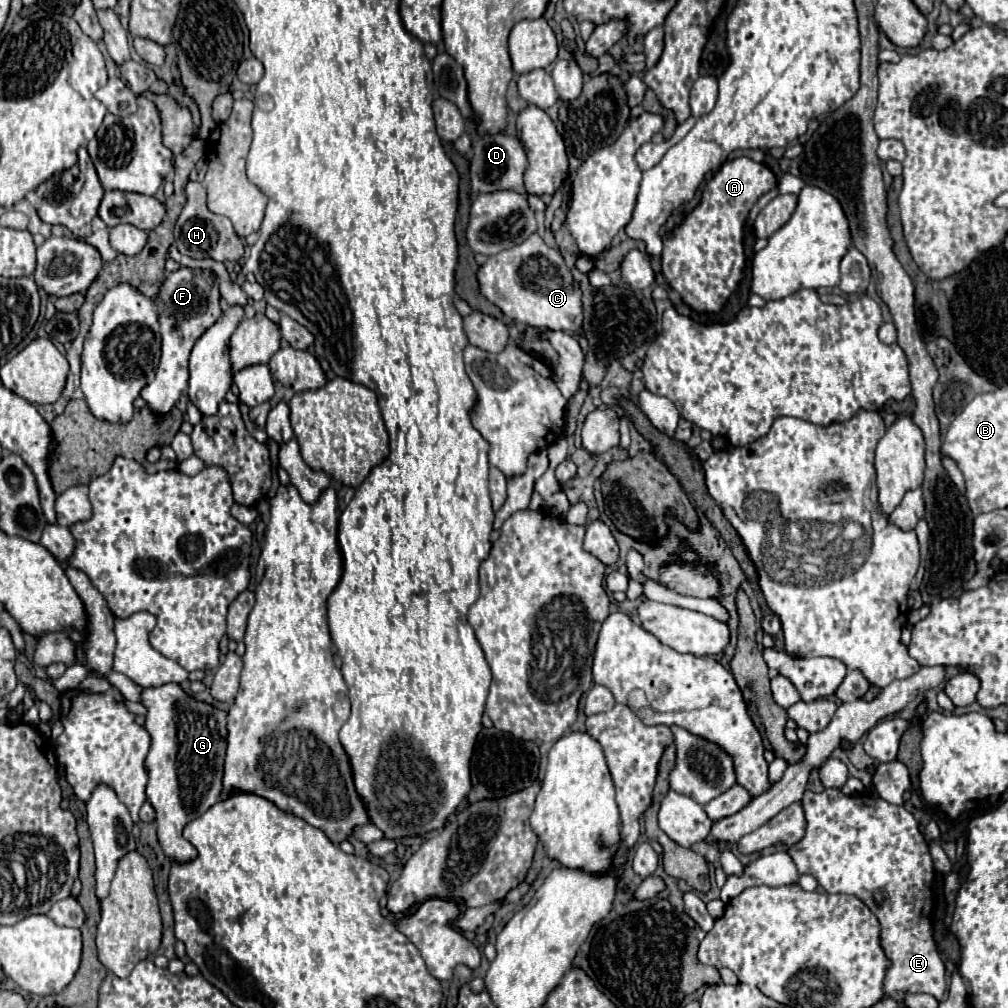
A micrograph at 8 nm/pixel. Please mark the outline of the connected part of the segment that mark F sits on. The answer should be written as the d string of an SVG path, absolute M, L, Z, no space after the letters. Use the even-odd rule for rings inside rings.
M179 268L171 272L161 284L155 298L161 328L161 362L157 366L155 380L141 390L141 398L149 404L151 410L155 410L155 414L167 414L167 410L171 410L179 396L187 390L187 362L191 348L201 338L201 334L221 318L223 312L219 300L219 280L209 270Z

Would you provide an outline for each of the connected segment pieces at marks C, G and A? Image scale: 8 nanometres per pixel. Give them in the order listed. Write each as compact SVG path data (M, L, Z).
M531 234L525 242L503 250L487 260L477 272L477 280L481 286L481 292L489 302L501 308L501 312L509 318L513 318L519 324L533 324L533 326L547 326L551 330L563 330L563 332L577 332L581 330L583 314L581 314L581 290L579 284L571 278L571 270L565 266L565 260L559 250L549 248L539 234Z
M177 684L147 688L141 702L149 710L145 728L153 740L147 754L147 800L155 808L158 841L165 856L173 862L191 862L197 858L197 850L181 832L185 824L193 822L219 802L223 788L223 754L227 748L227 712L197 702Z
M735 158L727 160L719 166L719 170L713 174L713 178L707 182L701 202L687 214L687 218L671 232L669 238L663 240L663 252L661 252L661 272L667 280L667 284L679 292L683 302L695 310L695 312L711 312L719 314L723 312L729 296L737 290L739 282L743 280L745 270L745 250L743 250L743 226L747 220L749 210L753 204L769 190L777 186L775 174L759 162L753 162L751 158Z

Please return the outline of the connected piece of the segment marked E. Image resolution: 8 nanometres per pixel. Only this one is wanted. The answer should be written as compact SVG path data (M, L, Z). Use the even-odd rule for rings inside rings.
M837 788L823 790L821 794L805 792L803 798L801 798L801 806L803 806L803 812L805 812L805 822L807 822L805 836L797 844L787 848L787 854L793 858L799 874L811 874L825 892L829 892L829 894L853 894L859 900L863 900L865 906L877 916L877 920L881 924L881 948L883 948L887 960L891 962L891 966L885 972L885 982L883 982L885 984L885 994L899 994L899 990L907 990L907 992L913 992L913 994L931 994L931 996L941 1000L943 994L945 994L945 964L943 964L943 960L941 960L941 956L937 952L937 946L933 942L933 928L931 928L931 922L929 922L929 916L931 916L931 910L933 910L931 882L933 882L933 876L935 876L935 868L933 868L933 860L929 856L929 846L927 846L927 842L925 842L925 838L923 838L923 834L919 830L919 822L903 806L895 806L895 804L885 802L883 798L873 798L873 796L867 796L867 794L845 796Z

